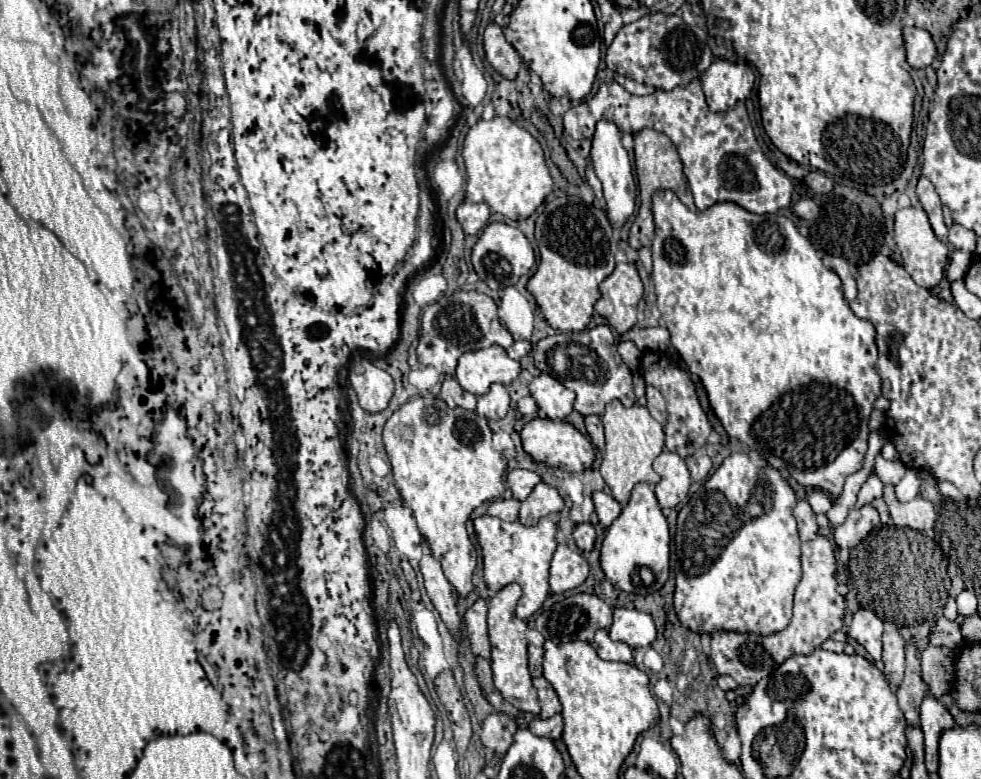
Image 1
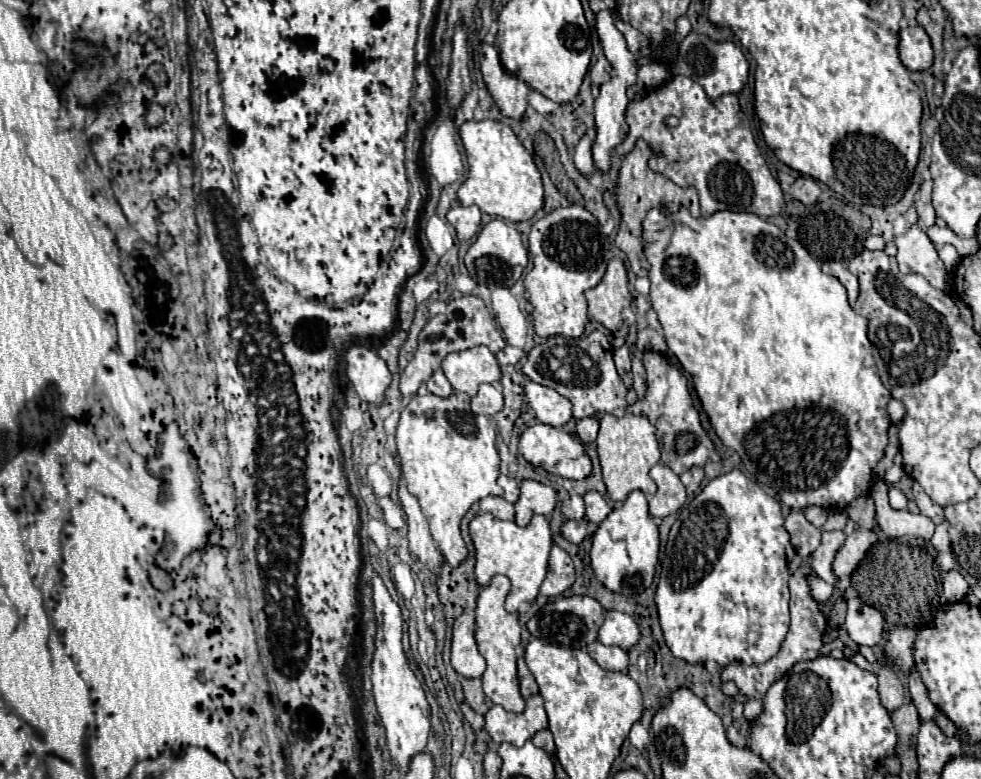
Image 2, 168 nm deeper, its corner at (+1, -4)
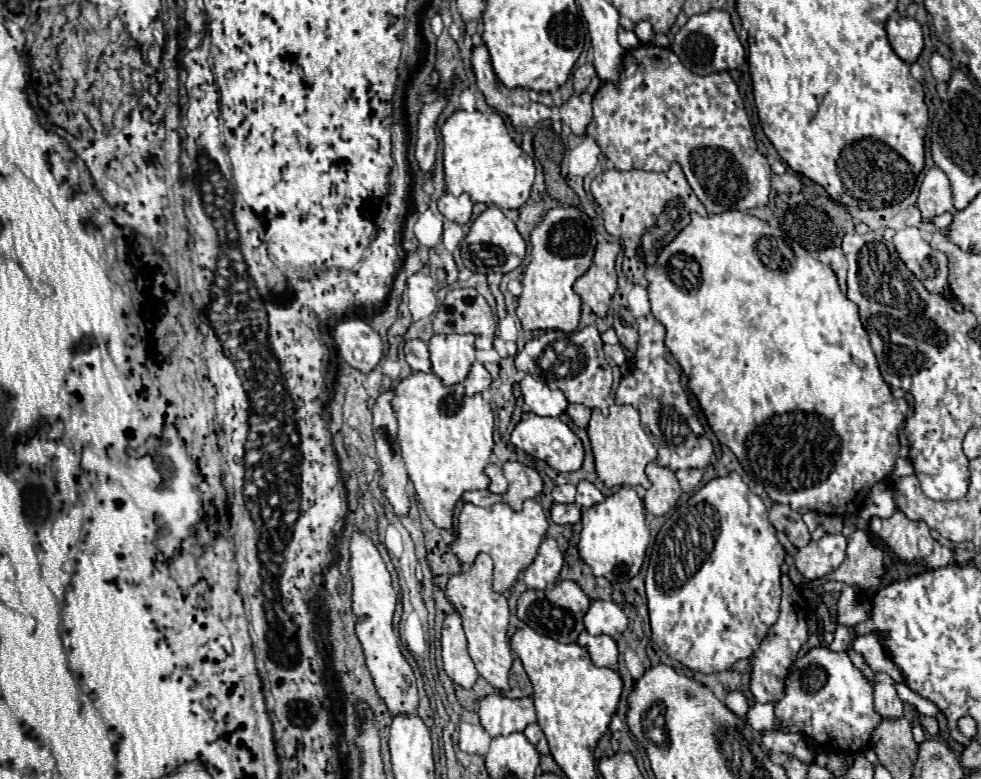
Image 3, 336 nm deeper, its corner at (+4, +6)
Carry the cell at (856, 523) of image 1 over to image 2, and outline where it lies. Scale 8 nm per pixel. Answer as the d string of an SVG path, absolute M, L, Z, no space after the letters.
M855 529L853 535L845 539L845 545L837 553L833 561L833 575L837 579L851 577L851 573L857 569L859 561L865 557L865 553L871 549L871 545L877 541L875 531L869 529Z

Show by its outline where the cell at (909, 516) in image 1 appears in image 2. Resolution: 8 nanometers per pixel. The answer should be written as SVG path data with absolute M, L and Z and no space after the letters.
M877 481L873 485L871 497L875 501L877 507L877 525L879 529L889 535L889 537L921 537L923 541L929 541L933 537L935 525L929 517L921 515L921 513L909 513L909 511L895 511L891 509L889 501L887 501L887 485L883 481Z

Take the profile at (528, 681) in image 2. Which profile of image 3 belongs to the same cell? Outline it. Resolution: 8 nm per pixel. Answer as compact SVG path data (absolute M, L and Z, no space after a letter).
M516 657L514 665L510 669L510 691L506 691L504 695L516 699L516 697L530 697L532 695L532 683L522 667L522 661Z

